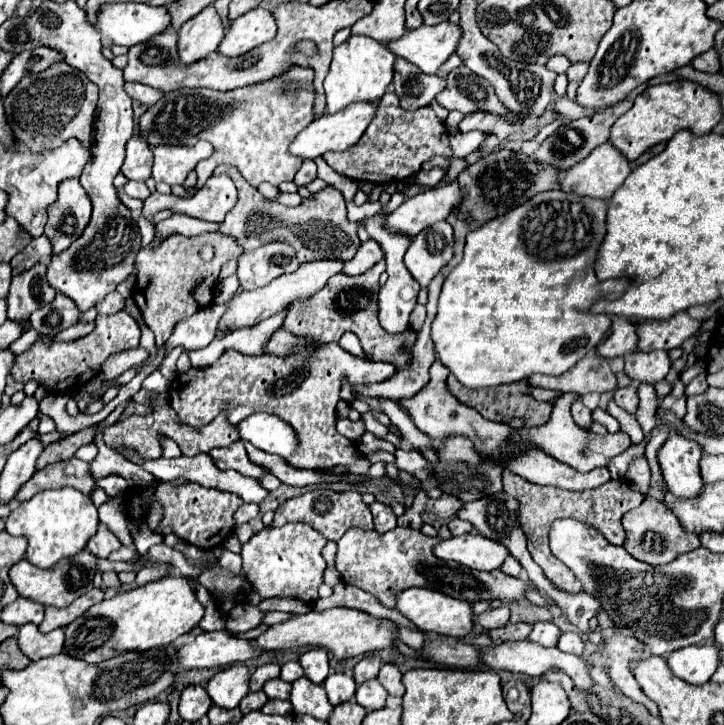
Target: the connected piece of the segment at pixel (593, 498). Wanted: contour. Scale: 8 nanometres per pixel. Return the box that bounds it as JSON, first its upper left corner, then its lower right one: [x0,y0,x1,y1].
[504,469,642,593]

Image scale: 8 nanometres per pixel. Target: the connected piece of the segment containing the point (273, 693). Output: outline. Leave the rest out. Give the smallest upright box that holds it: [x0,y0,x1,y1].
[264,679,292,699]

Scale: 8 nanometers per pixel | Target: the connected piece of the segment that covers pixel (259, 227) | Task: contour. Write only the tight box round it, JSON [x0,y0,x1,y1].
[214,165,360,263]

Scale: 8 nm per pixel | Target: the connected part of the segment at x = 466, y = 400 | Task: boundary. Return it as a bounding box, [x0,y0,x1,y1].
[448,375,552,427]

